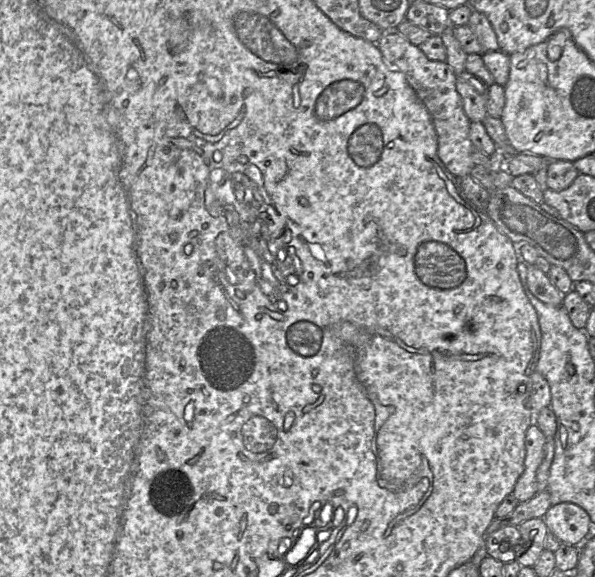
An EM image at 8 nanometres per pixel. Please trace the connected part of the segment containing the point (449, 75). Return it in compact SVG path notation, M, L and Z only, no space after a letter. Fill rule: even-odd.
M397 30L383 31L376 44L386 63L403 73L428 110L437 135L437 153L444 166L456 177L468 175L475 165L469 136L471 121L464 112L462 98L456 90L456 73L446 61L428 59L417 45L413 45Z

